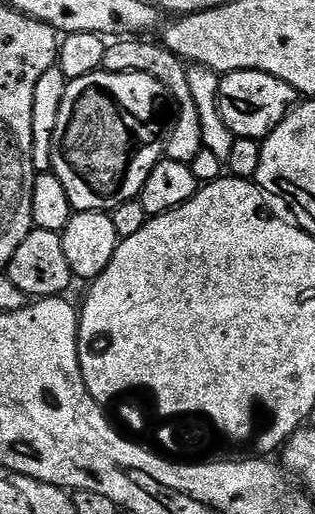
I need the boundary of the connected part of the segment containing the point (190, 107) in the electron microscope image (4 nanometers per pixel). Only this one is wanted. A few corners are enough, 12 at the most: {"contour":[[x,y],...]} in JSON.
{"contour":[[108,43],[103,68],[155,76],[179,103],[166,159],[204,149],[187,68],[158,43]]}

